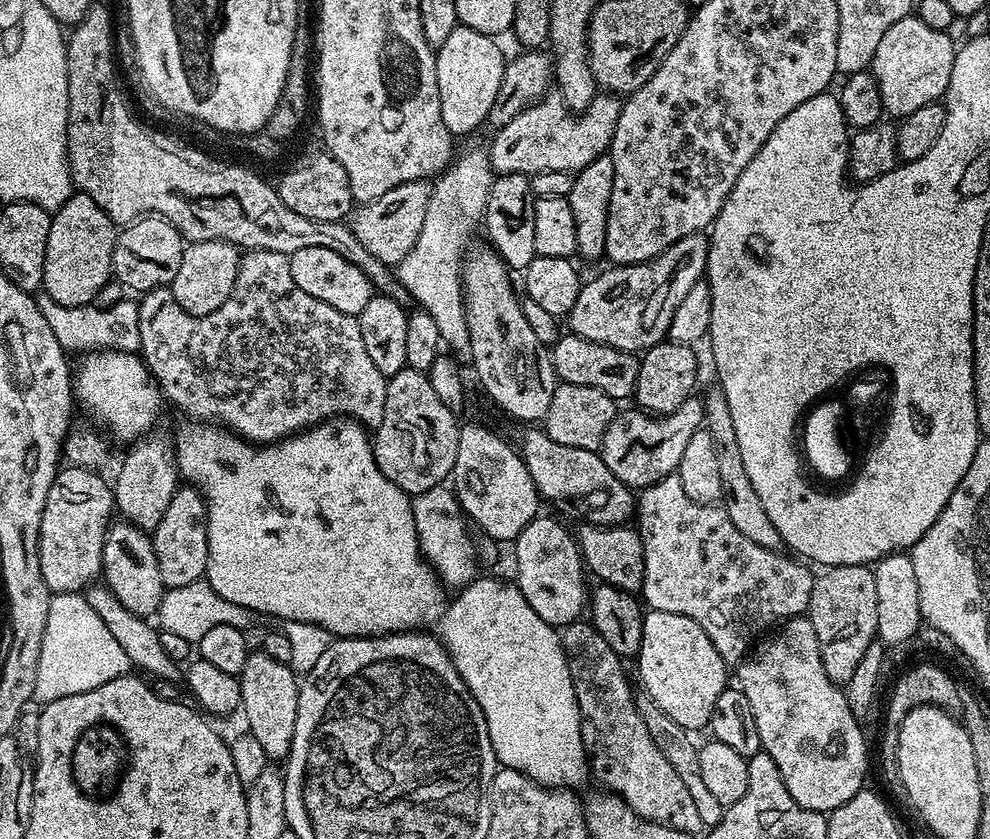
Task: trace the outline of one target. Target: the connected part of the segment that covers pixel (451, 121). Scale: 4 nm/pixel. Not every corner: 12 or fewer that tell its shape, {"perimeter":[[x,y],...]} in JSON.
{"perimeter":[[457,26],[435,49],[442,122],[460,138],[498,98],[506,55]]}

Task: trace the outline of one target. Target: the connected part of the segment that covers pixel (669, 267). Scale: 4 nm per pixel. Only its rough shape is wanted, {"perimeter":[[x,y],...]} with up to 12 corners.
{"perimeter":[[695,232],[581,283],[567,331],[623,352],[667,337],[705,275]]}

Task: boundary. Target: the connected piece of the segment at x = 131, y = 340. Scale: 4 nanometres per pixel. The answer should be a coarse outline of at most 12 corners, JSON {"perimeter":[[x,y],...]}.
{"perimeter":[[135,299],[36,304],[65,353],[139,349]]}

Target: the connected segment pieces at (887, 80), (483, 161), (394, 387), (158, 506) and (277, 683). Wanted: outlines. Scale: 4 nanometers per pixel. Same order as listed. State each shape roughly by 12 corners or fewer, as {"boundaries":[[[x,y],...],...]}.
{"boundaries":[[[915,14],[894,23],[870,71],[903,118],[950,86],[957,45]],[[487,151],[455,157],[432,184],[397,280],[457,358],[471,353],[464,239],[481,223]],[[427,372],[387,377],[370,447],[415,494],[444,484],[461,421]],[[164,436],[135,441],[112,484],[125,521],[156,531],[178,487]],[[249,651],[240,708],[256,744],[287,757],[300,686],[288,664]]]}

